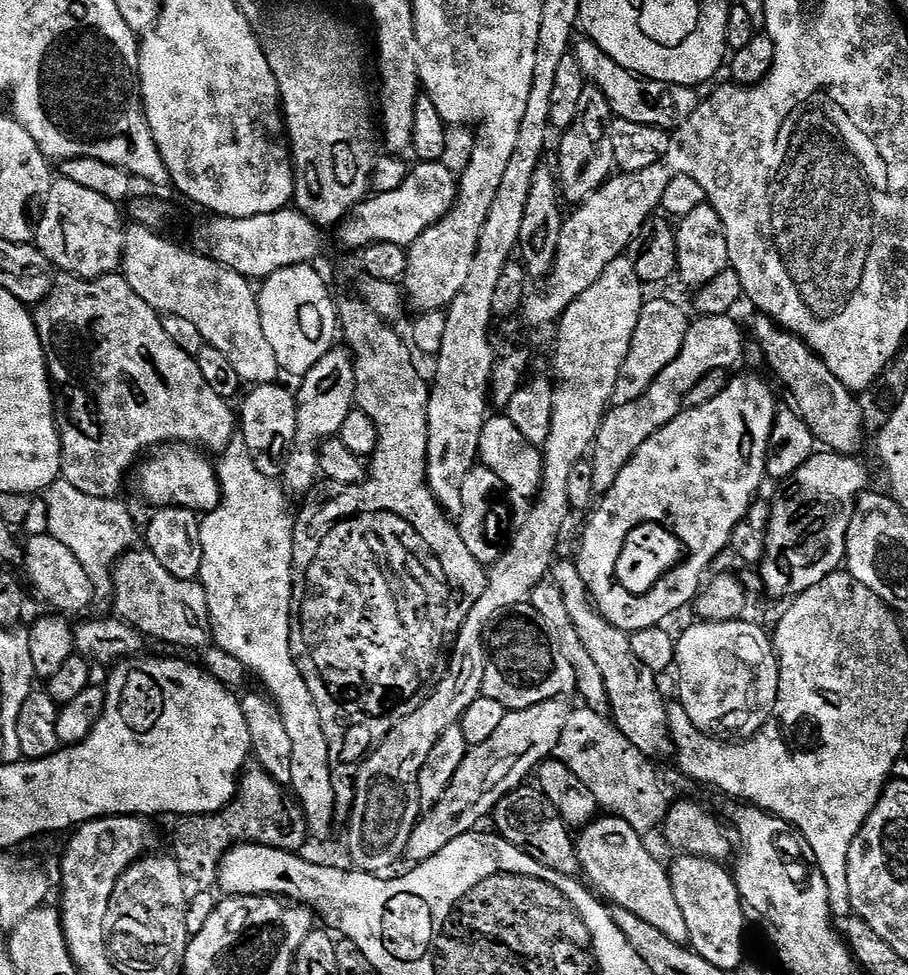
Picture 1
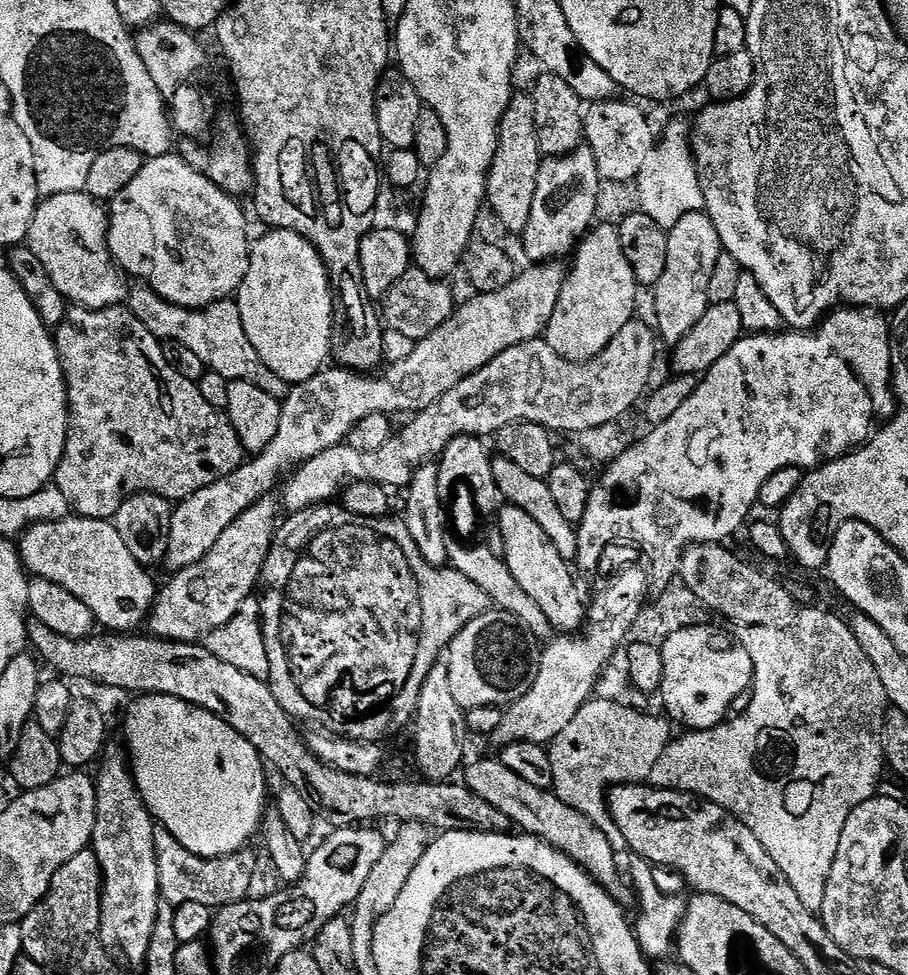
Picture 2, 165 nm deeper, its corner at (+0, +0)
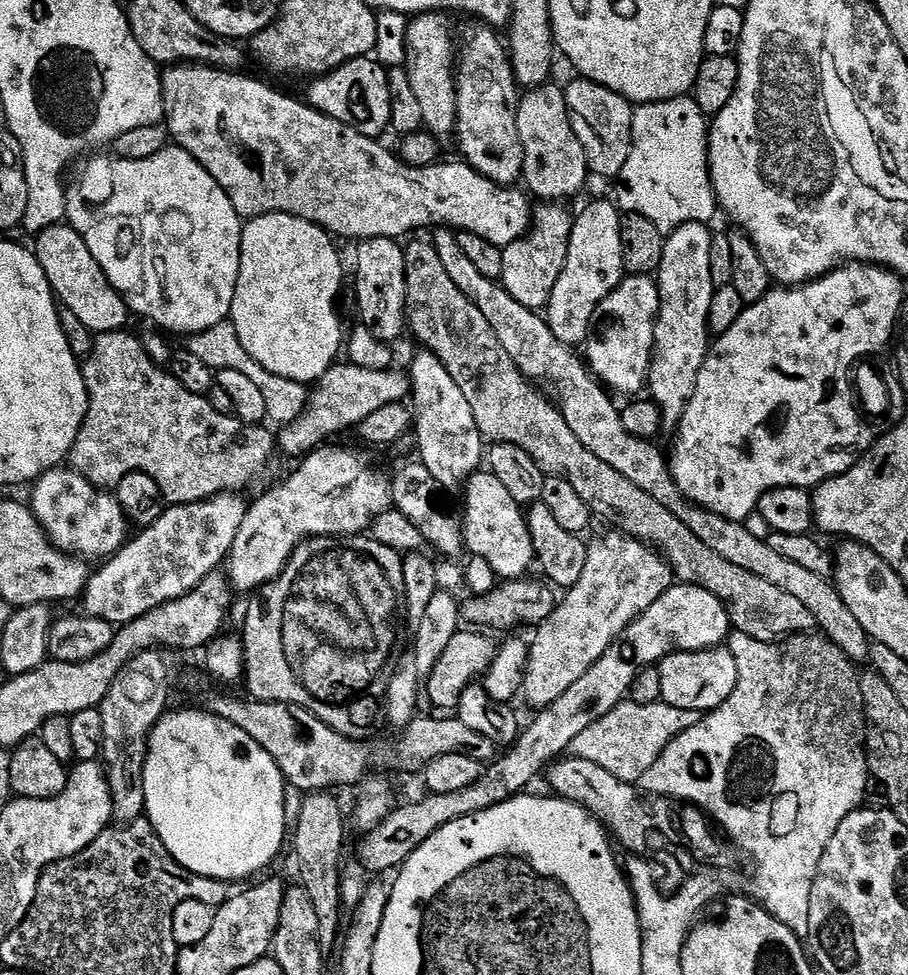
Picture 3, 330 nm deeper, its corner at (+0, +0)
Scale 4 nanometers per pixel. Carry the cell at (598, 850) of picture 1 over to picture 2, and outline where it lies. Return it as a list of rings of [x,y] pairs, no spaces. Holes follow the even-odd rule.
[[[500,758],[494,760],[476,760],[468,769],[463,769],[462,783],[478,798],[490,802],[517,829],[527,835],[537,836],[546,841],[552,848],[565,852],[572,861],[580,865],[597,884],[609,890],[615,889],[620,880],[620,868],[616,865],[616,852],[608,841],[608,836],[600,828],[595,828],[593,821],[576,808],[570,807],[556,797],[555,791],[545,790],[526,782],[526,778],[519,777],[514,770],[505,766]]]

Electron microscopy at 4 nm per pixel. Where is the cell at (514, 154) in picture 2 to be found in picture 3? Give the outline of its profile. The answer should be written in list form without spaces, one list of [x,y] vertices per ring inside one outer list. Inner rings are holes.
[[[478,26],[464,36],[465,56],[454,68],[456,78],[456,127],[463,159],[495,184],[515,185],[524,170],[524,151],[516,125],[518,85],[512,73],[510,53],[495,31]]]

